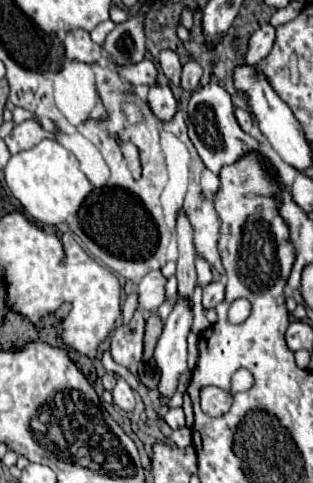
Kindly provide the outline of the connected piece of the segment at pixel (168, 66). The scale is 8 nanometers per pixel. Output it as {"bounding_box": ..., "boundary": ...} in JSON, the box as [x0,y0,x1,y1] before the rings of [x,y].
{"bounding_box":[159,51,181,87],"boundary":[[[161,51],[159,65],[161,65],[165,77],[169,79],[169,83],[175,85],[175,87],[179,87],[179,81],[181,81],[179,79],[181,77],[181,63],[179,63],[177,53],[173,53],[173,51]]]}

